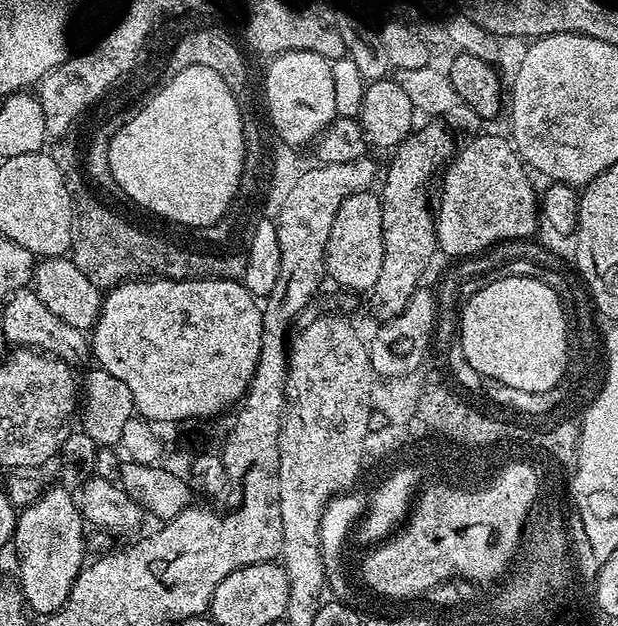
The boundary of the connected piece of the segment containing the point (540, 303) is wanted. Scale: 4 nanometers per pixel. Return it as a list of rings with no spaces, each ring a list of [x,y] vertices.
[[[499,276],[496,282],[481,287],[468,302],[466,299],[462,303],[461,317],[457,322],[457,341],[474,373],[529,393],[545,392],[557,385],[566,367],[567,353],[567,343],[563,341],[567,317],[559,296],[561,294],[558,289],[539,279]]]

